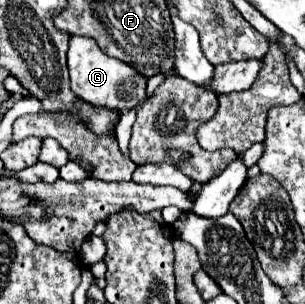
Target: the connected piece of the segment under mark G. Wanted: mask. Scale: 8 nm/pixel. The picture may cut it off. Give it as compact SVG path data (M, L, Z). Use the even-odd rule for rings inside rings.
M71 36L67 64L71 74L71 90L93 106L107 106L113 110L129 112L131 108L137 108L139 104L147 102L147 78L135 72L135 68L131 68L129 64L101 52L101 48L91 38Z

